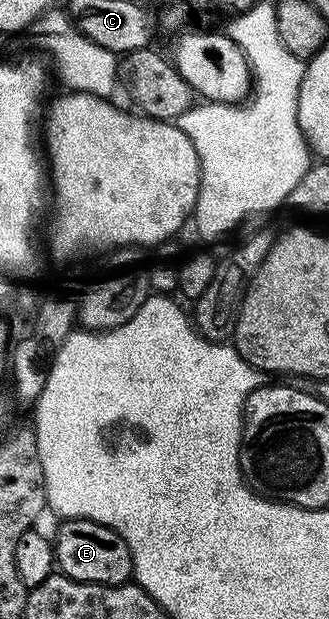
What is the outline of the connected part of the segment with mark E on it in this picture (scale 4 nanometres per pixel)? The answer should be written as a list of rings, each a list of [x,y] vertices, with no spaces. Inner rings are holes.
[[[72,517],[63,520],[58,527],[58,535],[52,541],[54,560],[63,577],[71,577],[73,581],[83,581],[93,585],[124,585],[134,576],[132,555],[116,535],[108,527],[95,521]]]

